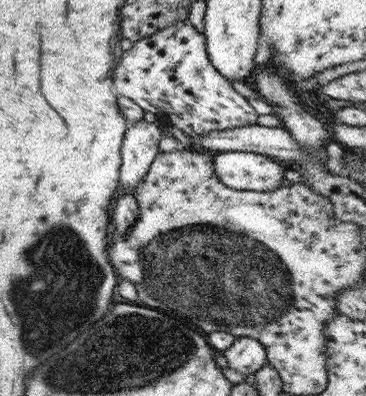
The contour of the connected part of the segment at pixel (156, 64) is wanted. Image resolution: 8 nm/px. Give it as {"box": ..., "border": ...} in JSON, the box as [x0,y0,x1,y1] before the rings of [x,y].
{"box":[112,17,258,137],"border":[[[188,17],[133,42],[130,49],[122,51],[112,73],[112,87],[116,96],[128,97],[143,111],[153,113],[160,121],[180,129],[188,137],[206,135],[208,131],[224,131],[224,129],[256,125],[258,117],[246,102],[246,98],[238,94],[230,86],[230,81],[212,67],[206,55],[205,37],[190,25]]]}

